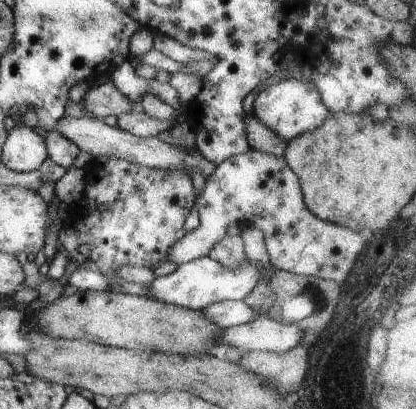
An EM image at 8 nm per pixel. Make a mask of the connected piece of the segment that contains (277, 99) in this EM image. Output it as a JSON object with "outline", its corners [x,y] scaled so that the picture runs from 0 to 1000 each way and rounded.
{"outline":[[[690,196],[656,203],[620,227],[608,247],[606,271],[632,311],[642,306],[642,315],[661,320],[675,335],[675,345],[685,340],[685,350],[695,350],[709,335],[724,335],[738,320],[772,311],[791,281],[786,262],[772,247],[772,232],[762,227],[762,218],[752,218],[752,208],[743,208],[733,198]]]}

